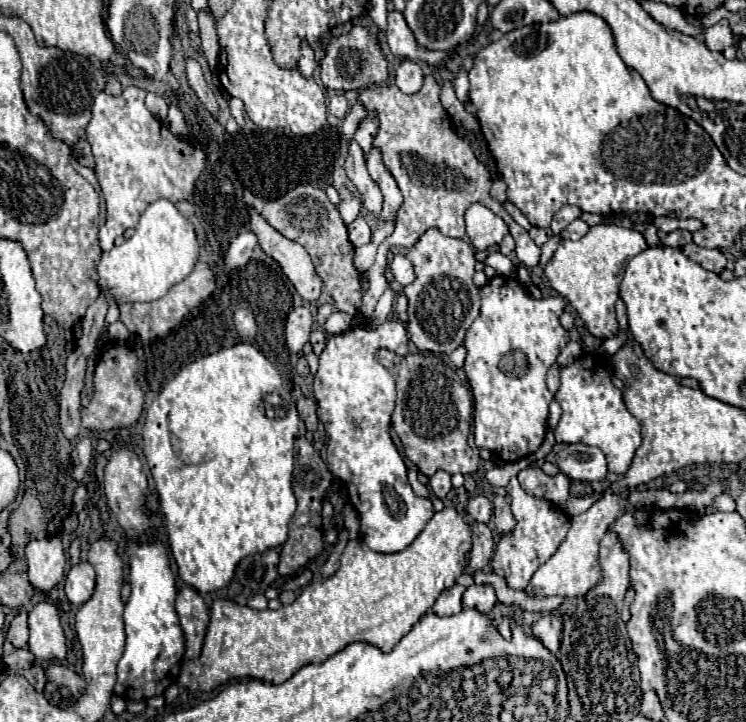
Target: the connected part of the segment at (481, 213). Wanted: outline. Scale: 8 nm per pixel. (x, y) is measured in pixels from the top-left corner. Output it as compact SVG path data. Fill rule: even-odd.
M474 203L466 211L466 233L478 251L486 251L492 245L500 245L508 235L508 225L488 207Z

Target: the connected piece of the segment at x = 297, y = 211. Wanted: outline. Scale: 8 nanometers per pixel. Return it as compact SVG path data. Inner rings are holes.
M296 187L288 191L282 199L266 203L262 217L284 237L300 243L312 257L312 263L316 267L316 273L322 277L328 293L334 299L334 305L338 311L344 311L348 315L358 315L362 307L362 281L360 273L354 267L352 255L354 247L348 241L348 231L344 221L340 219L340 213L330 203L328 195L320 187Z

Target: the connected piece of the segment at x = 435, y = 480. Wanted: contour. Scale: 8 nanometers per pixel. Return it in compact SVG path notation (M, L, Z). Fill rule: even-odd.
M436 471L436 473L430 477L430 489L432 489L432 493L434 493L438 499L444 499L446 493L452 489L450 475L444 473L444 471Z

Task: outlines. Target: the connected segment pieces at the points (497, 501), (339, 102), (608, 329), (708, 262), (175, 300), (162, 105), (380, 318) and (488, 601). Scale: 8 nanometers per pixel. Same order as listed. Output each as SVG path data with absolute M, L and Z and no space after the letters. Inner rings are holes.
M494 495L492 503L494 503L494 523L496 523L496 529L498 529L500 533L510 533L512 527L516 525L514 515L512 515L512 511L510 511L510 505L508 505L508 503L504 501L504 497L500 497L500 495Z
M336 93L330 97L330 103L328 103L328 111L340 119L346 117L348 113L348 99L342 95L342 93Z
M614 223L596 225L596 227L590 227L588 235L580 237L578 241L566 239L566 243L560 243L554 257L546 263L544 275L550 287L570 301L570 305L576 309L576 313L584 321L586 329L594 337L608 339L618 335L614 303L618 299L624 267L632 257L636 257L644 249L648 249L648 245L640 231L614 225Z
M688 243L682 247L682 251L690 261L702 265L708 271L720 273L726 267L726 257L720 249L704 249L704 247L698 247L696 243Z
M198 261L194 271L182 279L180 283L176 283L162 299L158 301L150 301L150 303L124 303L120 305L120 321L140 339L148 341L148 339L156 339L156 337L164 337L168 335L188 313L190 309L194 309L196 305L200 305L202 301L206 301L212 291L216 289L216 281L214 281L214 273L208 267L208 263Z
M147 93L145 105L150 109L150 113L152 113L152 115L156 115L158 119L166 119L168 103L166 103L160 95L156 95L156 93Z
M388 289L388 291L380 297L380 301L378 301L376 309L374 309L374 315L372 315L372 319L370 319L370 327L378 327L380 323L384 323L386 317L388 317L388 313L392 311L394 303L396 303L396 291L394 291L394 289Z
M472 585L466 589L464 599L462 599L464 607L476 607L482 613L492 611L492 607L496 605L496 593L492 585Z

